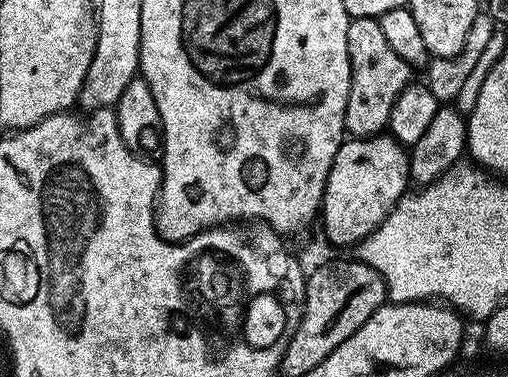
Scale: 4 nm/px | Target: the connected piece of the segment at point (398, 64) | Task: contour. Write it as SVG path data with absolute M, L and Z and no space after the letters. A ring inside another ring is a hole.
M352 19L347 40L349 41L349 61L351 62L351 88L343 126L352 136L371 137L388 126L391 110L397 97L412 82L413 69L404 59L397 57L397 53L393 53L393 45L389 45L387 38L382 35L378 19Z

